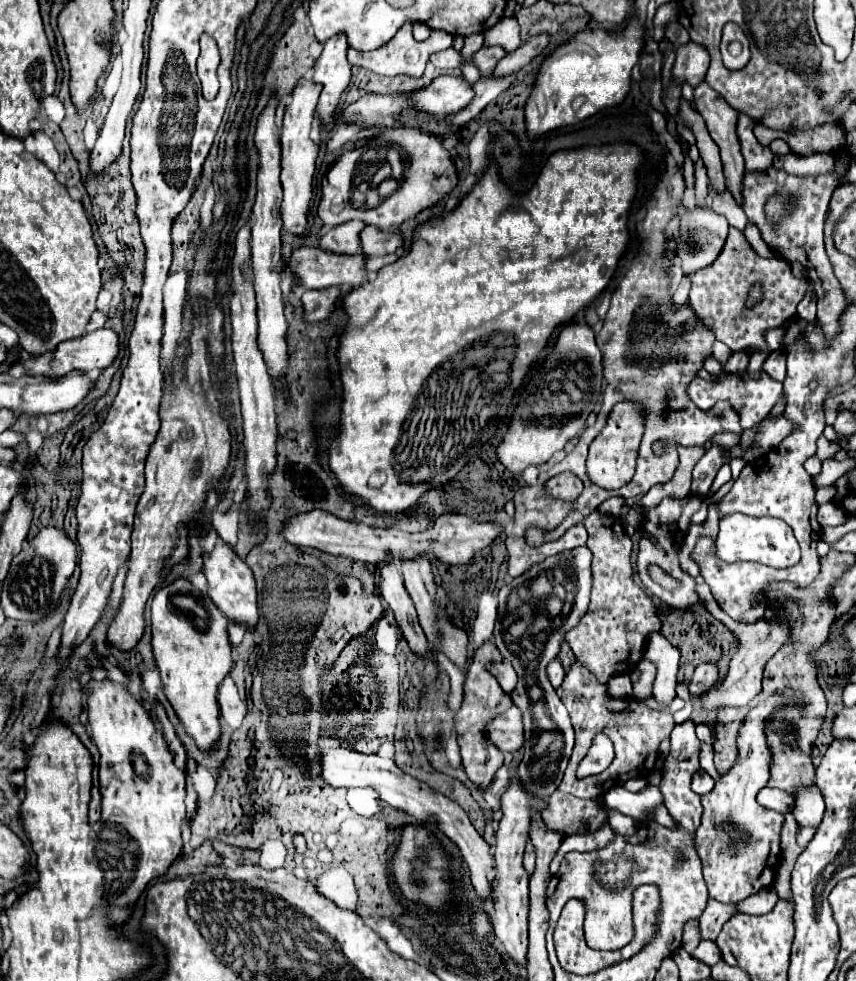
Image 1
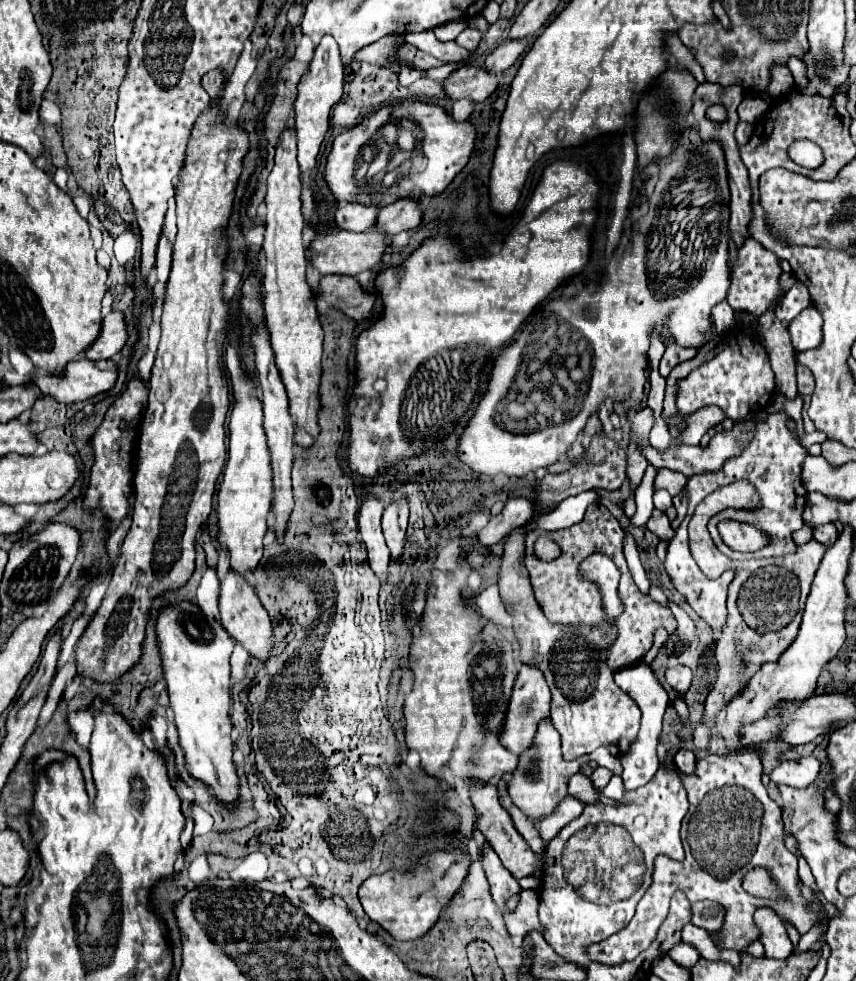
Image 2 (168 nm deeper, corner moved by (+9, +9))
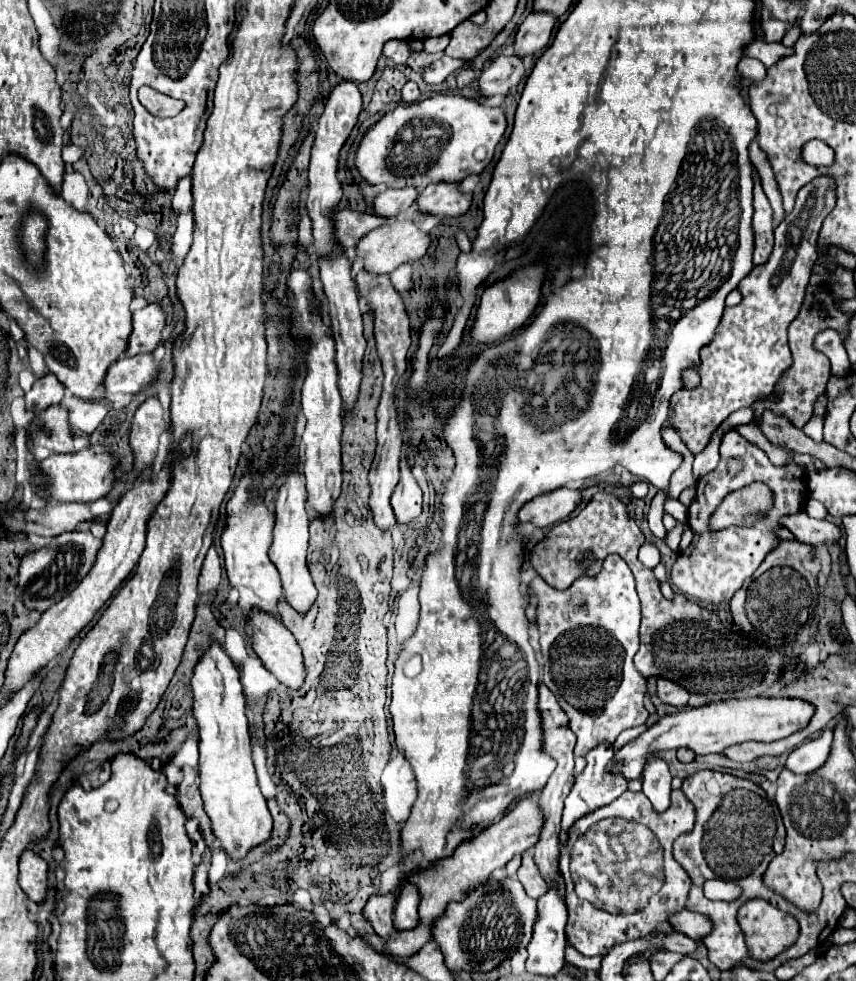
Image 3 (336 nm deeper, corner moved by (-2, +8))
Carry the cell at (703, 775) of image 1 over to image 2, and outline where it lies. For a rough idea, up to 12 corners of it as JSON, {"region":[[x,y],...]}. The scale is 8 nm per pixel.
{"region":[[686,746],[674,756],[676,768],[692,772],[694,752]]}

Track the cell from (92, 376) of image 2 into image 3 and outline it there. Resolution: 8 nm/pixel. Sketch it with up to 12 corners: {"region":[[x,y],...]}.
{"region":[[153,357],[115,361],[107,371],[107,395],[137,393],[161,367]]}

